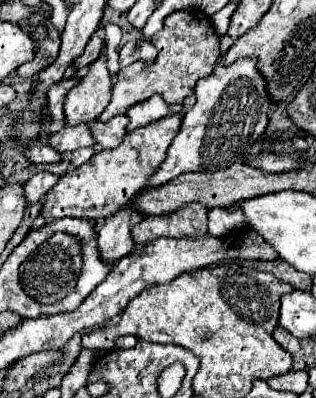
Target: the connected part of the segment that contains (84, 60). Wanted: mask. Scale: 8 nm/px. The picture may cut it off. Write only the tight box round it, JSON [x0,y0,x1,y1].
[74,33,104,69]

